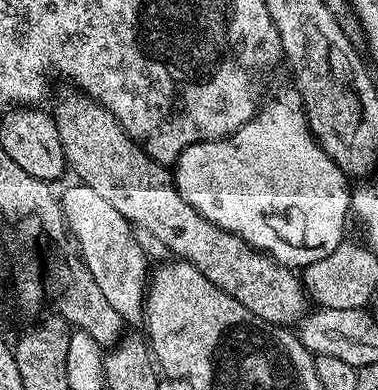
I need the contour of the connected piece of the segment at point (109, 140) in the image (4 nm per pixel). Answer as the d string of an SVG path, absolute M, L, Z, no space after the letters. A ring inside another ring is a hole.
M71 89L56 103L54 118L58 137L61 138L62 149L71 174L74 173L79 182L85 183L94 193L99 193L109 205L114 205L122 217L126 217L133 228L141 227L155 233L166 245L166 249L176 259L185 259L206 281L218 285L222 293L230 293L238 305L246 305L250 313L254 313L263 323L273 325L296 325L310 311L310 296L304 290L301 276L293 268L283 267L275 263L262 251L255 251L246 241L231 235L221 227L215 227L206 217L202 217L178 193L174 175L165 164L156 163L141 149L137 143L122 129L120 122L114 118L101 103L79 90Z

